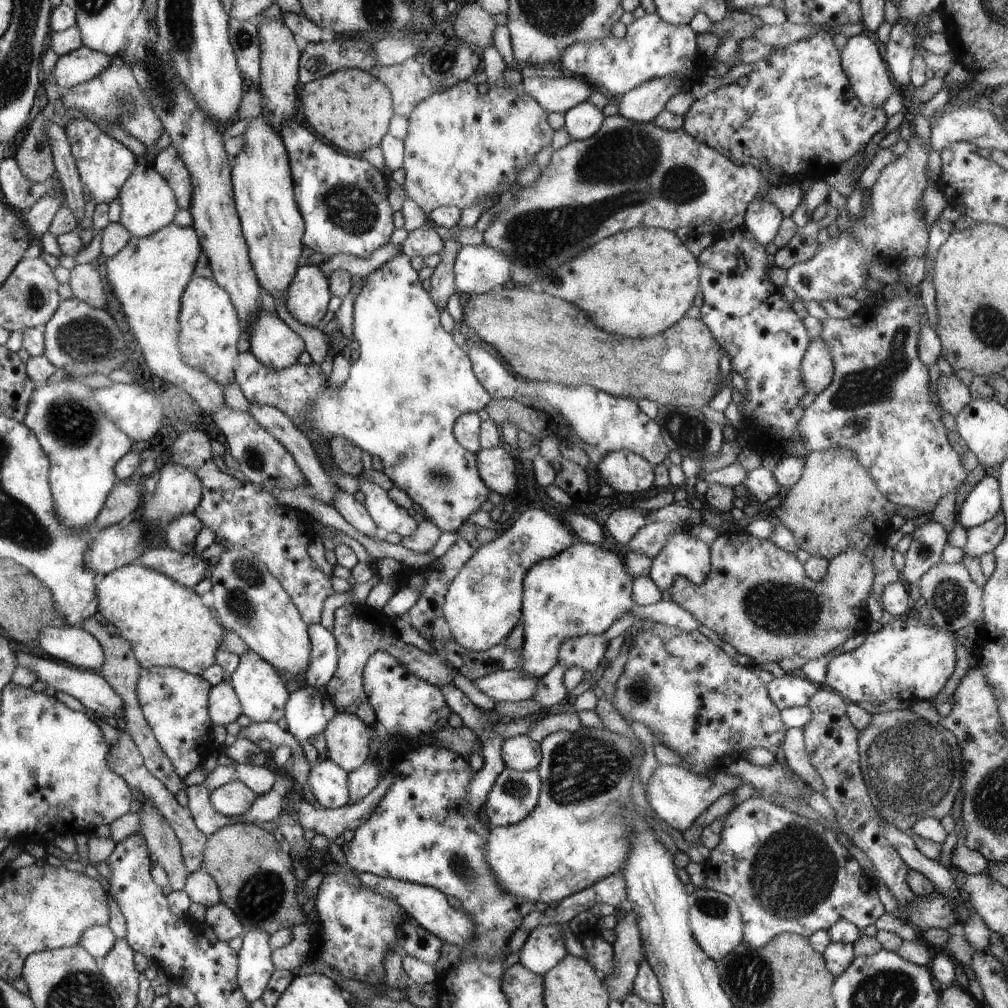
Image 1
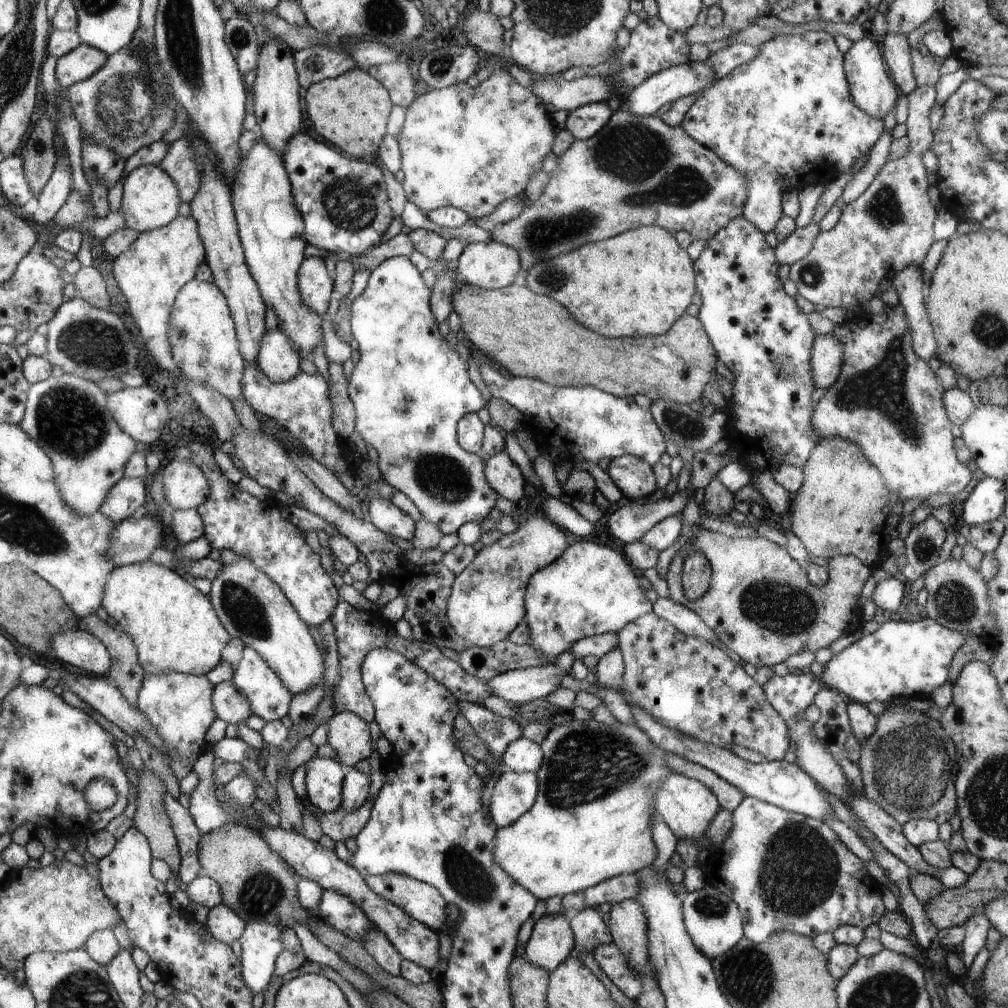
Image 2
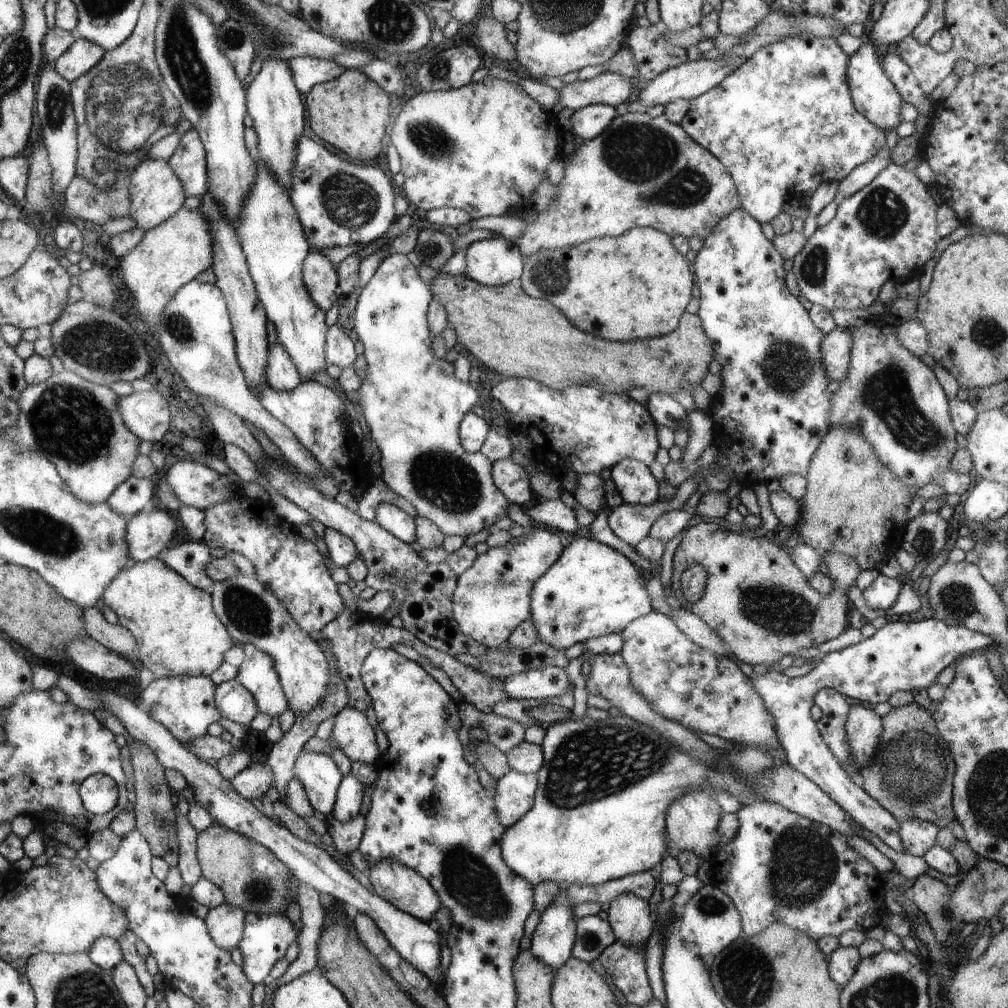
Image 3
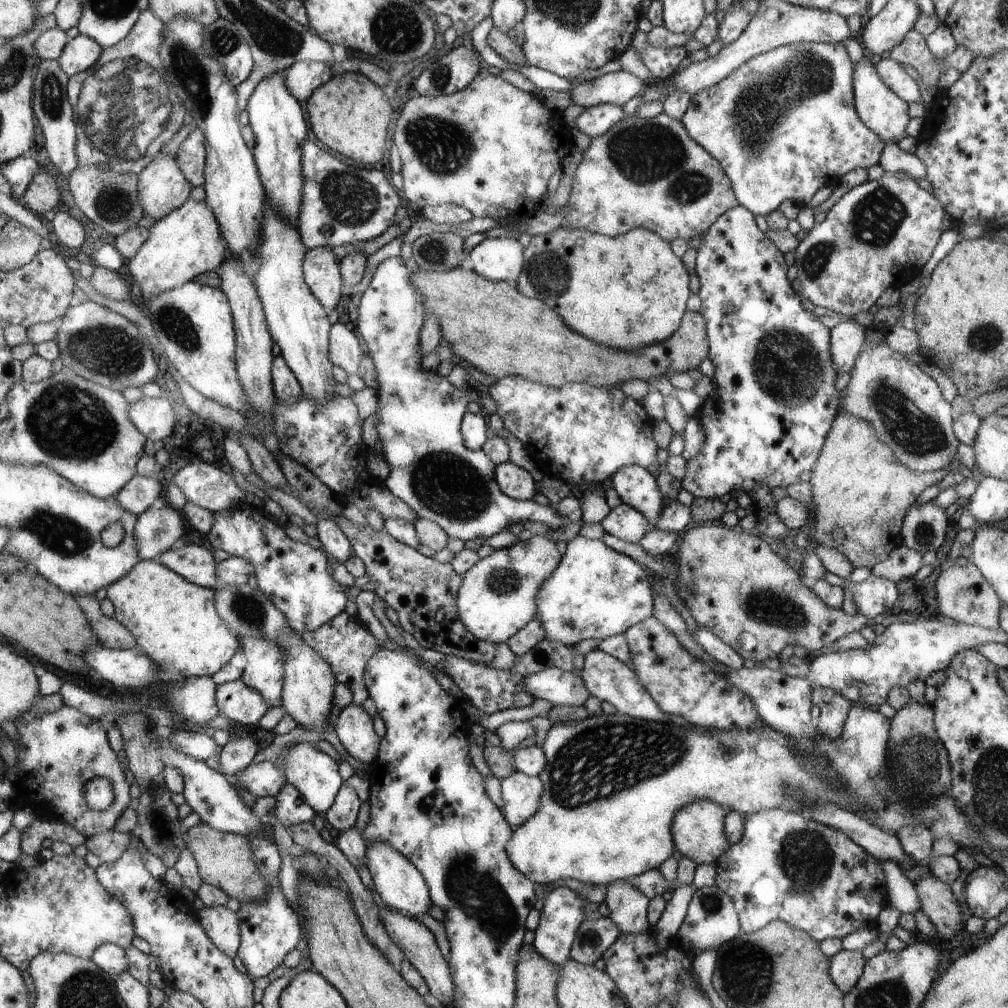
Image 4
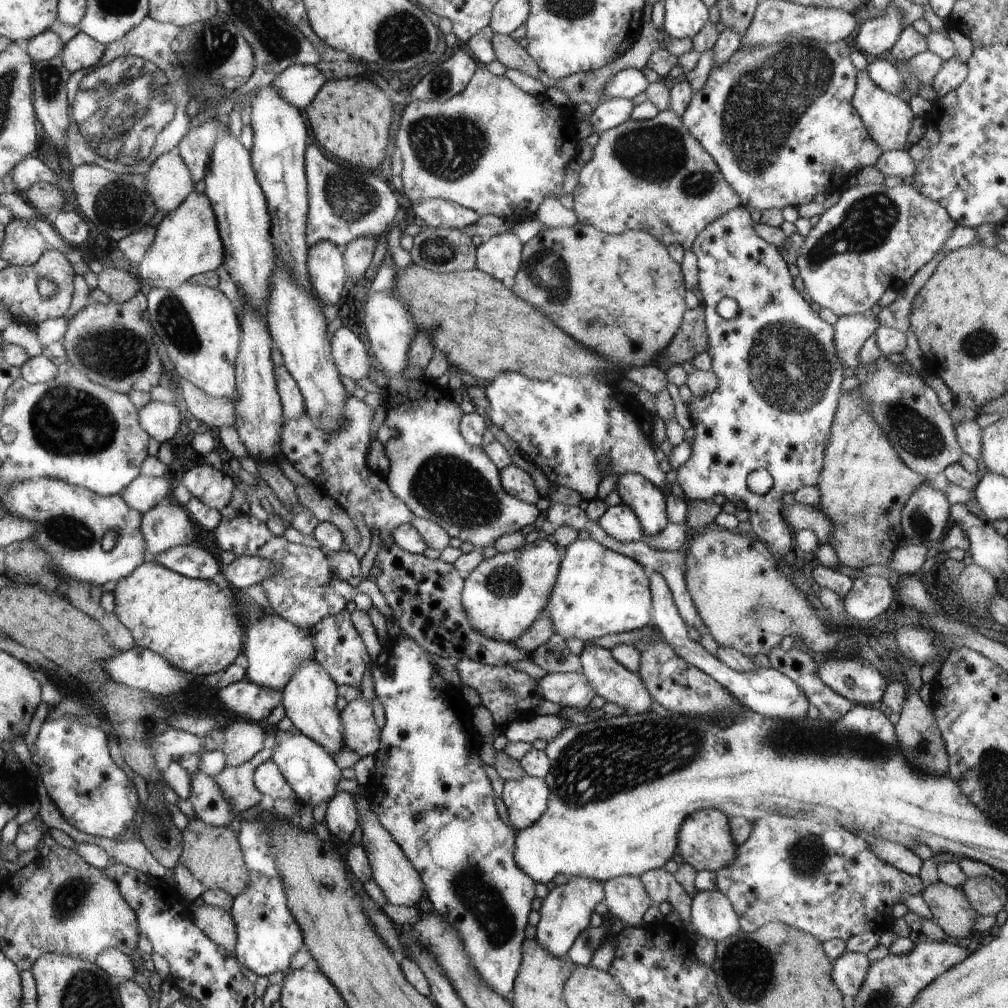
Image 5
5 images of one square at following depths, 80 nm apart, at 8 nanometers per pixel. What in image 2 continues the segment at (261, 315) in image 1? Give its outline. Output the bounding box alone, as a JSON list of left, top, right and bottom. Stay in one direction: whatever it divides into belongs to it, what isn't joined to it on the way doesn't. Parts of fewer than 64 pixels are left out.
[257,326,300,383]

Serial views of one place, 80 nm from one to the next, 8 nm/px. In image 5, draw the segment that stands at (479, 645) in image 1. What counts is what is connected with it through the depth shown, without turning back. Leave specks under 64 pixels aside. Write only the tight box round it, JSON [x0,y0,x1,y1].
[461,538,562,643]

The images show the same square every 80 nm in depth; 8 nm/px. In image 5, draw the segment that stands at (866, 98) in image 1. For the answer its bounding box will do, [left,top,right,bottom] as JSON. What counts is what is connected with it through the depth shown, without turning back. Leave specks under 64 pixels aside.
[851,71,914,152]

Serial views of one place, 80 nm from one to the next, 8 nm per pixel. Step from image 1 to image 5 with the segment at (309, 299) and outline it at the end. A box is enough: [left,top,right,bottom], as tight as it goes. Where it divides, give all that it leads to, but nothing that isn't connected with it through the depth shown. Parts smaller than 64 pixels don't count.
[307,241,349,306]

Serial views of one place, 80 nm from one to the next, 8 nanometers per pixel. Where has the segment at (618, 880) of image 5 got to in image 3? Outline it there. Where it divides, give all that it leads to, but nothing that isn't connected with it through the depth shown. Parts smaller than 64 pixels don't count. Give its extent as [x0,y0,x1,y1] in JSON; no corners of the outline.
[607,894,655,946]

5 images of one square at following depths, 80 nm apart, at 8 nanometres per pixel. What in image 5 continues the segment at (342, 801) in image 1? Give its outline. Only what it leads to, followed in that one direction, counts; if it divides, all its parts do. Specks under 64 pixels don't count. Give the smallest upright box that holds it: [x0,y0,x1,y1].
[271,729,342,806]

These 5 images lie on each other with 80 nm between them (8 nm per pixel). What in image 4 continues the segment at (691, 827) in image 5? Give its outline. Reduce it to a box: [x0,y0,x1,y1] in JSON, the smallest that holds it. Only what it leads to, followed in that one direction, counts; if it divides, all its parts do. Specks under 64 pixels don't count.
[673,799,731,864]

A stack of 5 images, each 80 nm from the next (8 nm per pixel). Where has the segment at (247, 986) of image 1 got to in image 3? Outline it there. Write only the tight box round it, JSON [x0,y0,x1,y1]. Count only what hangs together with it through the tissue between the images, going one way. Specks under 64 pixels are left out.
[239,911,299,984]

